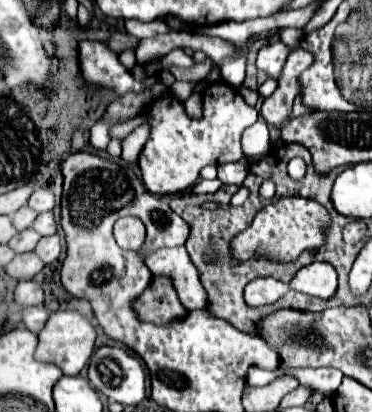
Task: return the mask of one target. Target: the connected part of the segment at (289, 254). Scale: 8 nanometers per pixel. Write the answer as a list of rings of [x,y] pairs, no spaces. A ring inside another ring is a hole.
[[[301,196],[279,198],[267,204],[253,220],[253,224],[233,238],[233,254],[239,262],[246,262],[255,256],[265,256],[277,262],[291,262],[303,250],[311,250],[323,244],[323,228],[329,224],[329,214],[315,200],[307,200]],[[247,232],[251,234],[247,238]]]

